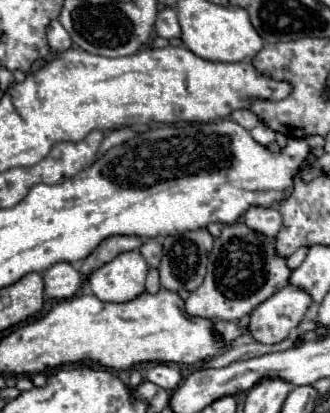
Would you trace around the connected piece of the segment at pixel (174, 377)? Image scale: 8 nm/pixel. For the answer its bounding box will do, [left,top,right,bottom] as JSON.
[147,364,181,392]

